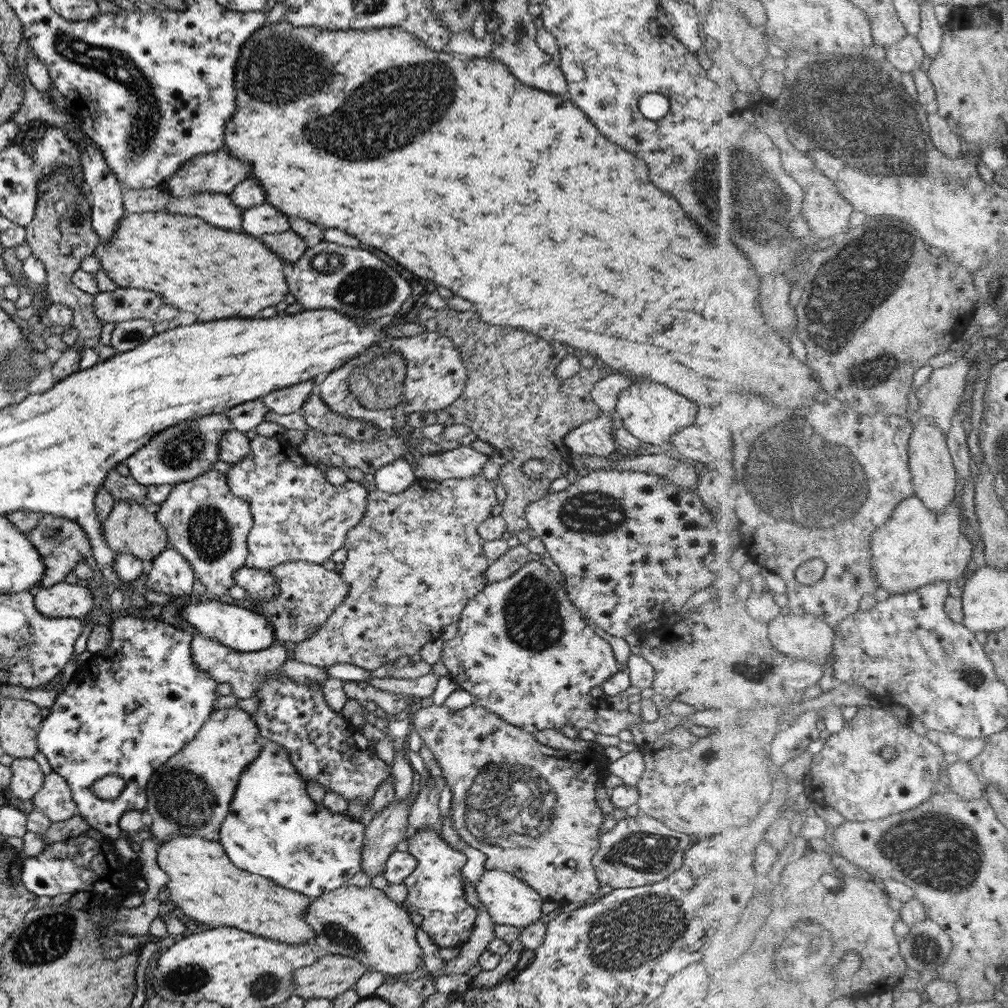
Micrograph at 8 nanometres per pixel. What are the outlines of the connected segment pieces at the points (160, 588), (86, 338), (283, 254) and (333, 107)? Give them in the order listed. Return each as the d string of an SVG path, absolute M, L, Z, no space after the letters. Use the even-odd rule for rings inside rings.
M173 547L163 549L151 560L142 590L162 592L170 597L190 596L194 572L191 565Z
M57 169L52 175L39 179L36 184L37 198L34 215L29 224L24 226L24 242L32 255L43 263L44 286L49 303L66 306L72 312L71 325L77 332L76 344L82 348L96 349L103 322L93 312L93 295L75 288L71 275L80 268L82 260L92 254L100 242L91 228L91 203L84 190L72 183L72 174Z
M289 228L277 234L262 234L258 239L273 254L282 258L287 267L292 265L307 248L307 242Z
M279 20L267 26L261 25L245 39L234 62L232 81L235 110L223 129L223 148L229 156L251 165L251 177L263 189L266 196L264 202L286 217L301 218L311 224L337 228L349 236L355 236L361 244L381 250L415 276L427 278L471 302L471 310L480 314L480 320L485 323L519 329L546 342L563 342L563 345L573 347L576 351L583 348L597 352L601 360L607 360L606 366L610 371L646 377L650 382L689 398L689 402L695 402L696 406L711 406L721 402L721 398L729 398L731 402L737 390L741 394L769 392L767 398L779 402L779 406L793 409L814 405L815 398L819 398L817 394L822 392L822 385L817 379L814 381L812 369L801 360L793 360L795 356L791 346L777 336L777 332L757 310L761 280L745 254L733 244L707 244L705 236L691 220L685 218L675 200L661 194L661 190L647 180L647 168L643 162L639 162L633 154L627 156L625 150L597 134L591 121L577 105L560 95L525 86L500 60L490 60L488 55L461 58L445 50L432 51L419 38L399 27L327 30L316 26L296 27Z

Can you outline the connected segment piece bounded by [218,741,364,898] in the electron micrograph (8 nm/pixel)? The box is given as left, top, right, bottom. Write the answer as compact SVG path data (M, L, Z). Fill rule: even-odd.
M265 741L260 748L257 758L253 762L250 762L239 775L233 798L229 802L229 810L227 810L227 814L223 818L223 824L221 824L221 830L219 830L218 844L223 847L223 852L231 864L239 868L239 870L267 878L267 880L271 880L277 886L304 894L308 898L315 898L322 892L335 890L341 885L345 885L349 881L349 878L361 871L361 862L359 862L359 859L364 825L359 820L349 820L349 818L345 818L341 814L331 814L327 808L323 808L322 803L312 802L305 791L305 784L306 782L295 772L293 765L288 761L288 756L284 754L282 746L276 745L276 742Z

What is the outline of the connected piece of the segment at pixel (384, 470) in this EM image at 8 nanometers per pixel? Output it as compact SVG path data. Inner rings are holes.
M398 459L381 466L373 472L376 490L387 494L403 492L415 479L413 463L410 460Z

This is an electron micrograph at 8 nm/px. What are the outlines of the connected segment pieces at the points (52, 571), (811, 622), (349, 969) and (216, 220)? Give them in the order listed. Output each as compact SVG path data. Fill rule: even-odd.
M41 514L36 525L30 531L27 531L25 535L39 553L40 560L42 560L44 566L39 585L32 586L28 590L32 595L40 588L47 588L63 581L65 576L72 571L80 560L87 559L91 554L90 542L85 531L73 519L56 517L52 514ZM49 529L54 532L54 536L52 538L45 538L45 530Z
M790 612L771 622L769 636L782 653L822 666L834 652L836 631L816 615Z
M327 954L309 966L294 970L292 995L305 1001L318 998L331 1001L352 988L359 977L369 971L368 966L350 956Z
M194 192L185 198L168 195L168 203L164 210L171 214L199 216L211 226L241 232L241 213L224 194L216 192Z

